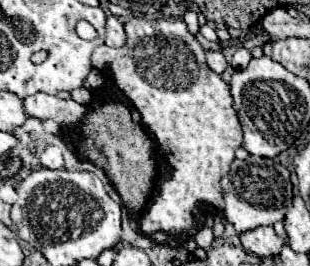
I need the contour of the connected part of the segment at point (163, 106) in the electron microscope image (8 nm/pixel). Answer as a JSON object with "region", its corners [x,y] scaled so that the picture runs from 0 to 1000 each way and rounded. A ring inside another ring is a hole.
{"region":[[[423,68],[403,83],[410,158],[390,180],[352,180],[339,165],[313,173],[294,241],[313,263],[358,263],[377,331],[429,383],[448,414],[461,466],[494,504],[513,564],[545,602],[558,632],[558,662],[513,692],[513,714],[474,782],[474,805],[455,835],[455,865],[468,880],[500,880],[513,865],[532,872],[584,872],[616,857],[623,797],[642,767],[687,767],[719,789],[719,729],[713,729],[713,669],[732,654],[745,609],[758,602],[758,564],[777,549],[784,496],[752,414],[752,368],[739,346],[739,316],[694,278],[661,233],[661,188],[642,150],[603,113],[590,75],[468,75]]]}

